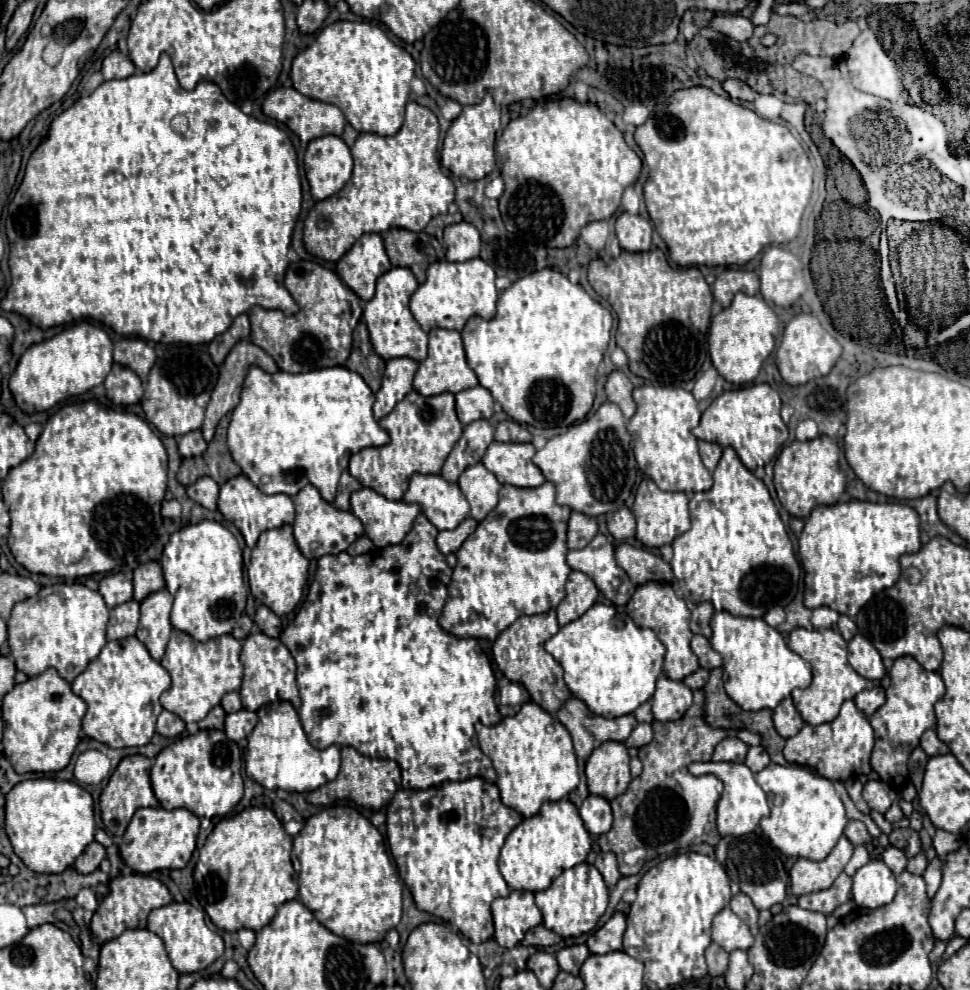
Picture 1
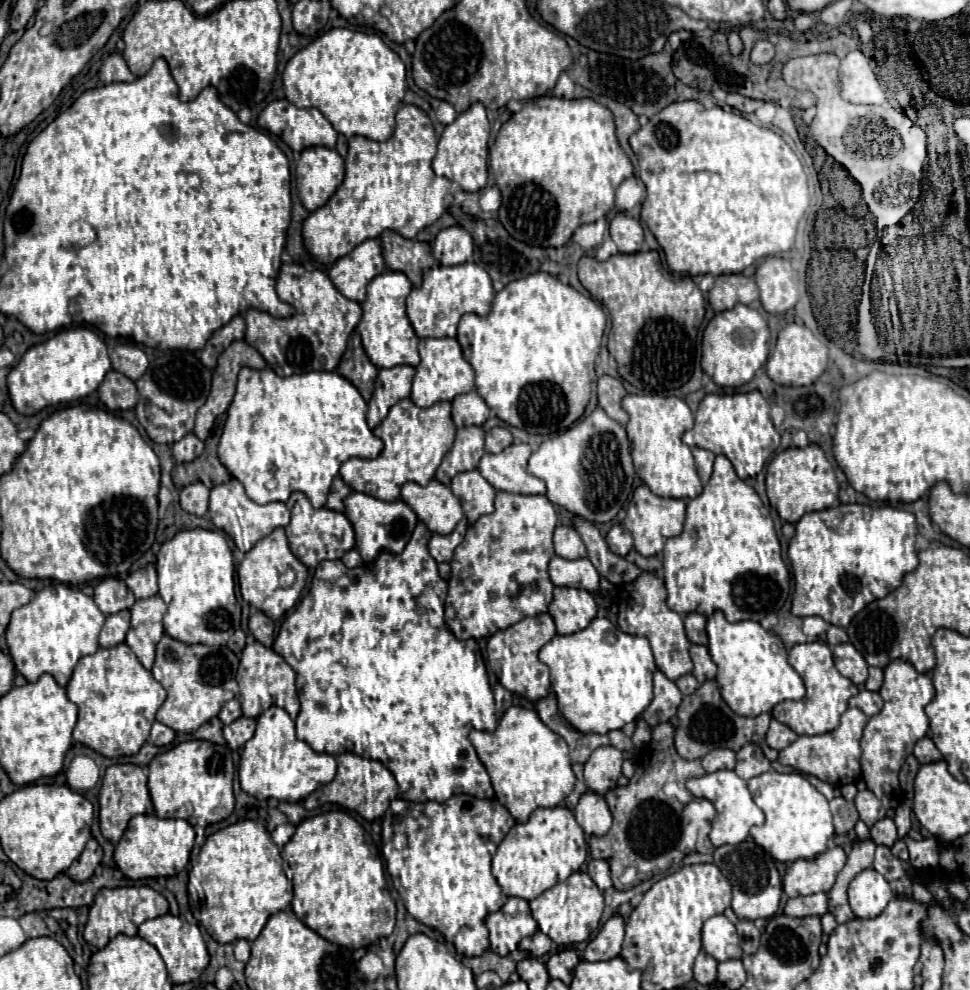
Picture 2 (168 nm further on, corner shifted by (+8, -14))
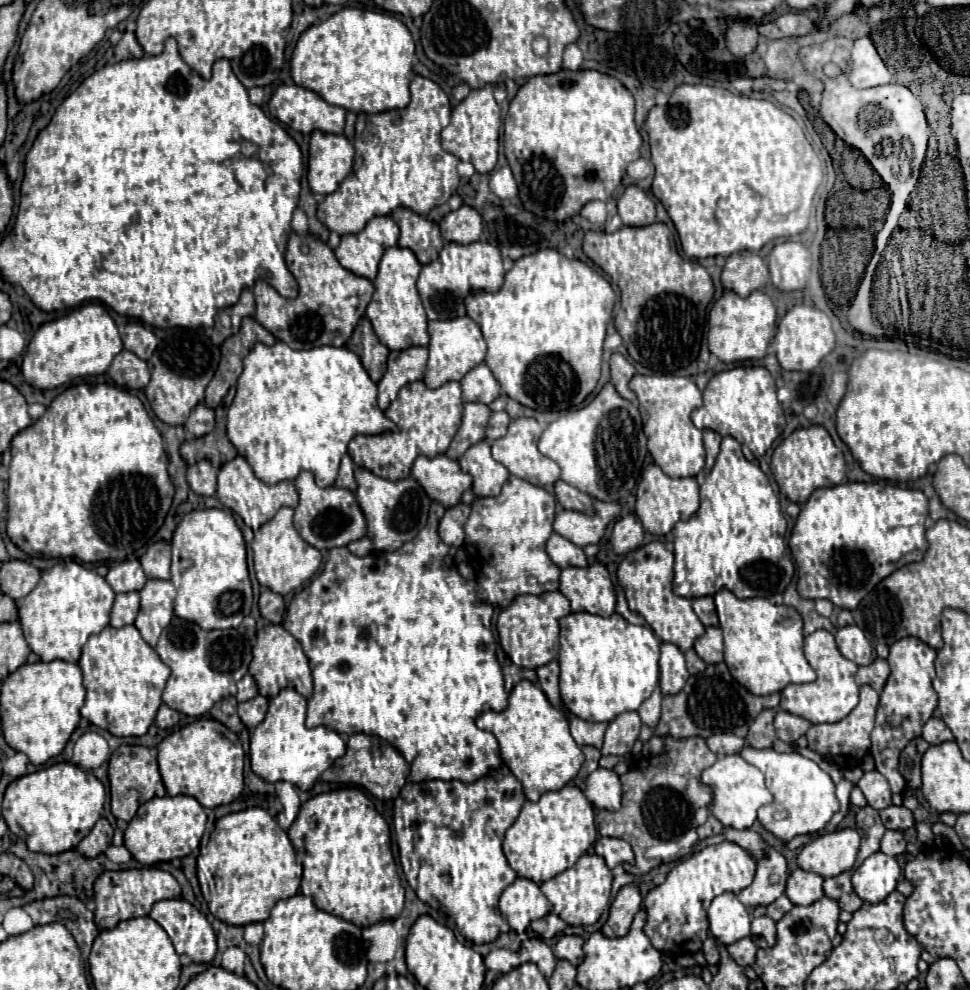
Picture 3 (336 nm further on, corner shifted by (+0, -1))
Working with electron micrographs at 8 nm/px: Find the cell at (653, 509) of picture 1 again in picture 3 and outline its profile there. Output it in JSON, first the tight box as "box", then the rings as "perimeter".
{"box":[636,464,698,536],"perimeter":[[[650,464],[644,468],[642,480],[636,490],[636,516],[644,530],[656,536],[666,536],[678,520],[688,520],[698,510],[698,482],[690,478],[670,478],[660,466]]]}

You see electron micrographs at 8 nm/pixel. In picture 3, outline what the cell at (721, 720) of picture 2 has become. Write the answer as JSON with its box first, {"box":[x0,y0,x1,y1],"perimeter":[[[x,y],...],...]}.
{"box":[654,662,780,738],"perimeter":[[[724,662],[710,664],[704,672],[690,676],[686,680],[686,686],[678,694],[666,694],[662,698],[662,718],[654,732],[660,738],[666,738],[666,736],[708,738],[720,732],[730,732],[744,738],[748,734],[750,720],[754,720],[758,712],[764,708],[776,708],[778,702],[780,702],[780,692],[774,692],[768,696],[756,696],[730,676]]]}

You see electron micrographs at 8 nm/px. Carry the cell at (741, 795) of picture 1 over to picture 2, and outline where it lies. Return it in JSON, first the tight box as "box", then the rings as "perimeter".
{"box":[686,771,764,847],"perimeter":[[[714,771],[714,773],[706,773],[702,777],[696,777],[696,779],[688,779],[686,789],[692,791],[696,797],[704,797],[704,799],[712,801],[712,805],[716,807],[716,819],[714,819],[712,831],[710,831],[710,841],[714,847],[742,843],[748,837],[750,827],[764,825],[762,809],[754,803],[752,795],[746,787],[746,781],[740,779],[734,771]]]}

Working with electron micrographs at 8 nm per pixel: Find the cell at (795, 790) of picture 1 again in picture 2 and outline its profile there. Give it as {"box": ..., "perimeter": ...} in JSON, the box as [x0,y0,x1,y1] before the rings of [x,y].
{"box":[748,771,836,863],"perimeter":[[[766,771],[748,781],[754,803],[766,813],[762,827],[752,827],[754,841],[782,863],[794,863],[796,859],[816,859],[828,849],[836,831],[832,825],[832,813],[828,799],[802,775],[782,775]]]}

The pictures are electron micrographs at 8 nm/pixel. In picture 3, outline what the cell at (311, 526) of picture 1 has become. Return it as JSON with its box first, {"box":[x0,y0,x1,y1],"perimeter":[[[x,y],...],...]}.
{"box":[294,472,366,550],"perimeter":[[[300,472],[294,478],[294,486],[300,494],[300,504],[294,508],[294,526],[298,534],[318,550],[330,550],[336,546],[348,546],[366,534],[366,520],[358,506],[356,496],[350,490],[328,486],[320,488],[310,472]]]}

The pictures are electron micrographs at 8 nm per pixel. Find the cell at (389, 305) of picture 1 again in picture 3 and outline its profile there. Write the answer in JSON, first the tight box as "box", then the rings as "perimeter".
{"box":[366,246,428,350],"perimeter":[[[392,246],[384,252],[378,276],[374,278],[374,296],[366,308],[366,316],[374,326],[376,336],[390,350],[406,350],[410,346],[428,346],[428,330],[426,330],[426,312],[420,302],[416,280],[420,274],[420,262],[416,262],[416,254],[412,250],[404,250],[400,246]]]}

